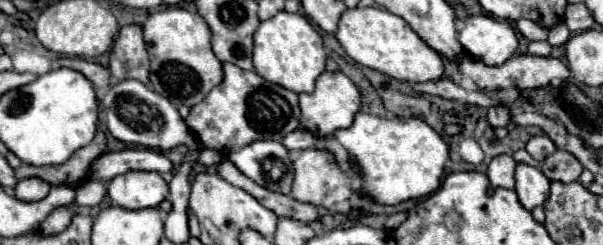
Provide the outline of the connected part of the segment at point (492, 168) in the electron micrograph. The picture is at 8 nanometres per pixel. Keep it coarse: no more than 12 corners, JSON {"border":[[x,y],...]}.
{"border":[[496,156],[488,166],[494,186],[514,188],[516,162]]}

